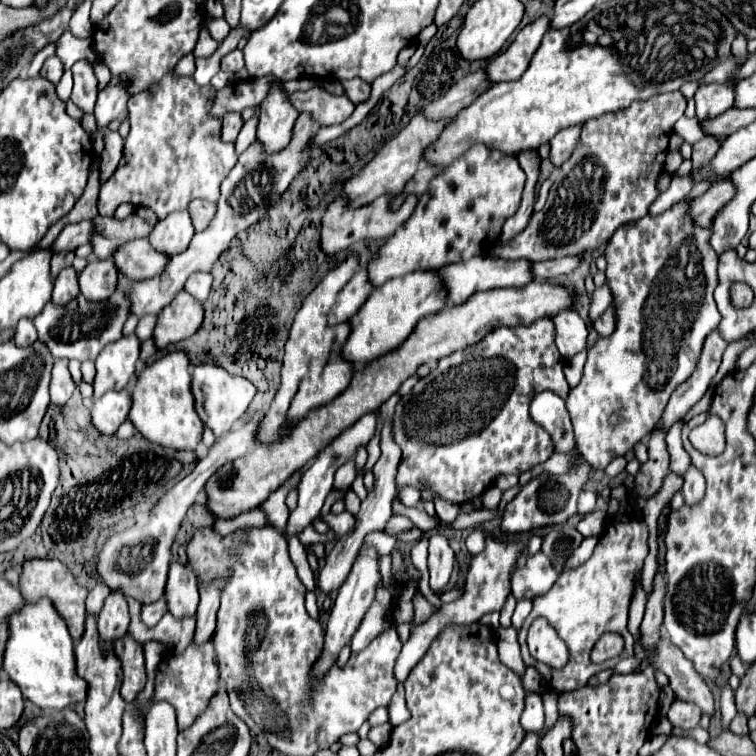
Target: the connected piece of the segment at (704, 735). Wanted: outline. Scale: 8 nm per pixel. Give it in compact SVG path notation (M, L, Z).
M697 726L697 728L689 731L681 730L680 728L675 728L675 730L673 730L673 735L692 737L699 744L706 744L710 739L708 731L703 729L701 726Z

